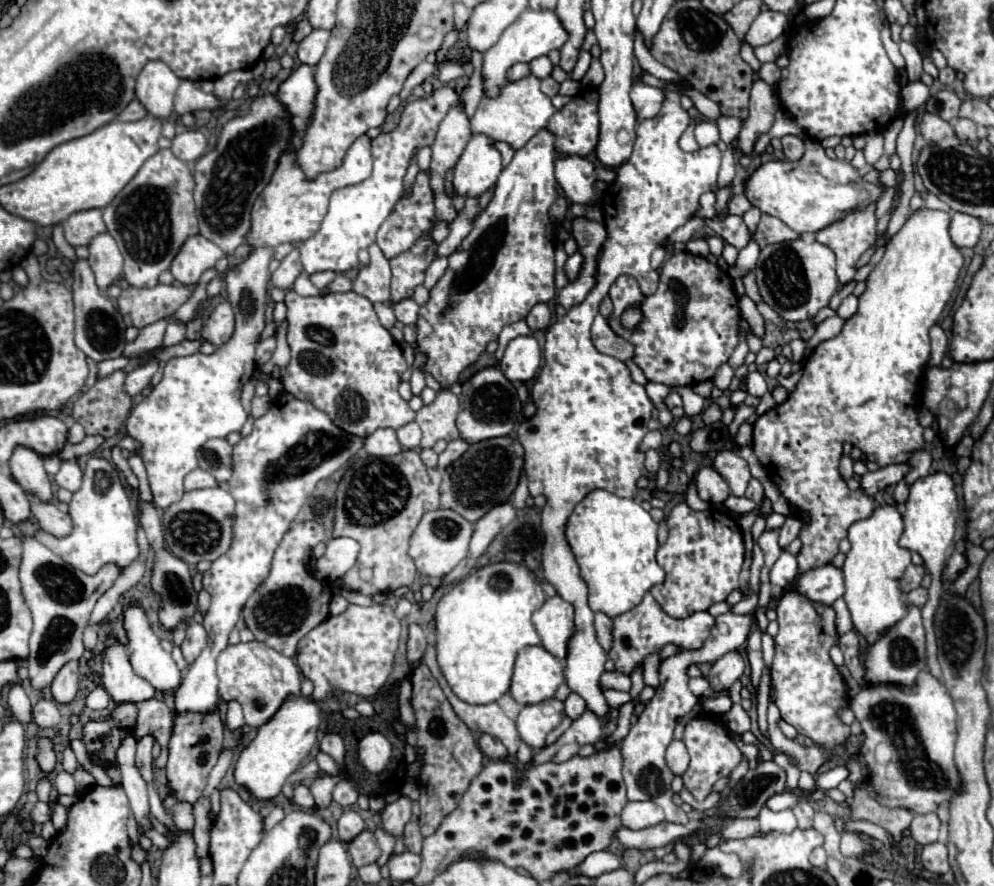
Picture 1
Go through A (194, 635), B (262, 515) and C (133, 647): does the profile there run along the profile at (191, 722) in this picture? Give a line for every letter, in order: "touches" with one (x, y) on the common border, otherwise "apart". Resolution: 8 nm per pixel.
A: apart
B: touches (196, 713)
C: apart

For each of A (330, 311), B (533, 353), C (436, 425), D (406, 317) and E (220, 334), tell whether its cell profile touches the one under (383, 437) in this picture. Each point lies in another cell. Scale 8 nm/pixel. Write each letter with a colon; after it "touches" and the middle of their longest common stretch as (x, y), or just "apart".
A: touches (379, 428)
B: apart
C: apart
D: apart
E: apart

